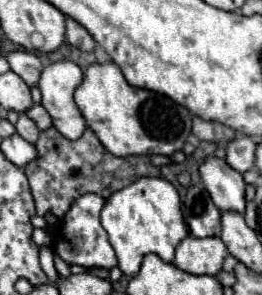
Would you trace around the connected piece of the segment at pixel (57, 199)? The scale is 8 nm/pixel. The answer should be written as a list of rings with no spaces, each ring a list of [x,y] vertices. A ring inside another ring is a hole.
[[[48,128],[44,132],[40,132],[38,142],[34,144],[38,150],[38,158],[34,162],[28,162],[24,166],[24,172],[28,176],[30,182],[30,190],[36,202],[36,214],[44,216],[46,212],[54,212],[56,218],[62,218],[72,200],[94,192],[100,194],[104,198],[112,196],[114,192],[122,190],[124,186],[132,184],[134,180],[142,178],[142,176],[160,176],[160,170],[156,166],[152,166],[150,162],[146,162],[144,156],[126,156],[126,158],[118,158],[114,154],[110,154],[100,140],[96,138],[96,134],[86,128],[86,132],[78,138],[78,140],[68,140],[62,138],[62,134],[58,134],[58,130]]]

